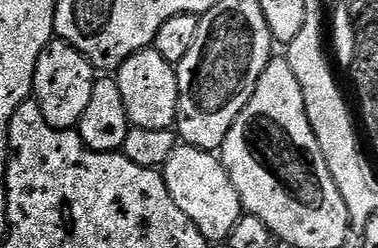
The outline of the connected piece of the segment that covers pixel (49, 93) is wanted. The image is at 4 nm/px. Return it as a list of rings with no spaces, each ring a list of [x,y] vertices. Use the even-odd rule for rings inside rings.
[[[57,38],[46,45],[36,62],[33,99],[37,100],[42,117],[53,128],[77,129],[84,109],[92,98],[92,86],[96,79],[96,69],[70,44]]]

